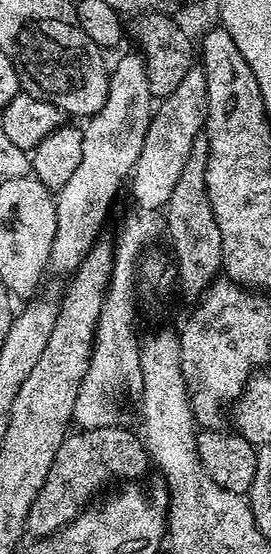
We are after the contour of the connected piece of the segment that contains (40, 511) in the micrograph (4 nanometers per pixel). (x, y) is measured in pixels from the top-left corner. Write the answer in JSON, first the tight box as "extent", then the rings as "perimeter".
{"extent":[28,424,152,538],"perimeter":[[[121,424],[102,426],[99,429],[83,429],[71,432],[60,443],[60,451],[56,451],[56,459],[52,459],[52,467],[44,487],[40,487],[40,495],[36,495],[36,503],[32,503],[32,511],[28,522],[29,532],[35,538],[47,537],[55,533],[64,525],[71,524],[91,504],[94,493],[98,493],[113,477],[119,477],[122,483],[134,483],[137,477],[146,473],[146,468],[151,468],[152,458],[144,444],[143,438],[130,429],[121,429]]]}

